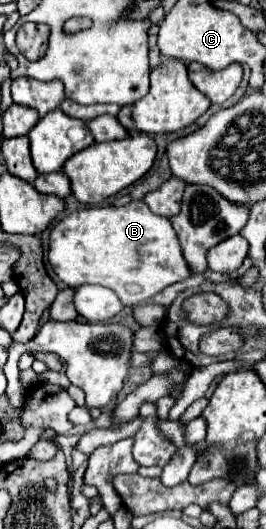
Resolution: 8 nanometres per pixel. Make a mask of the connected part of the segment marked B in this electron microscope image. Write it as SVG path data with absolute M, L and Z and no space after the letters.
M135 200L119 208L111 208L111 206L109 208L85 208L85 210L77 210L65 216L51 230L49 264L67 286L75 288L83 284L97 284L97 286L111 288L119 296L123 306L145 302L153 298L157 292L161 292L163 288L191 276L169 218L153 214L143 200Z

